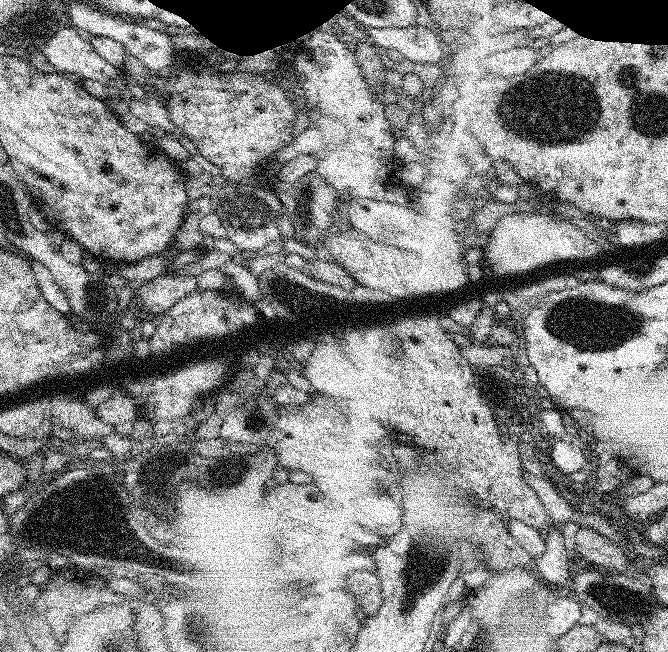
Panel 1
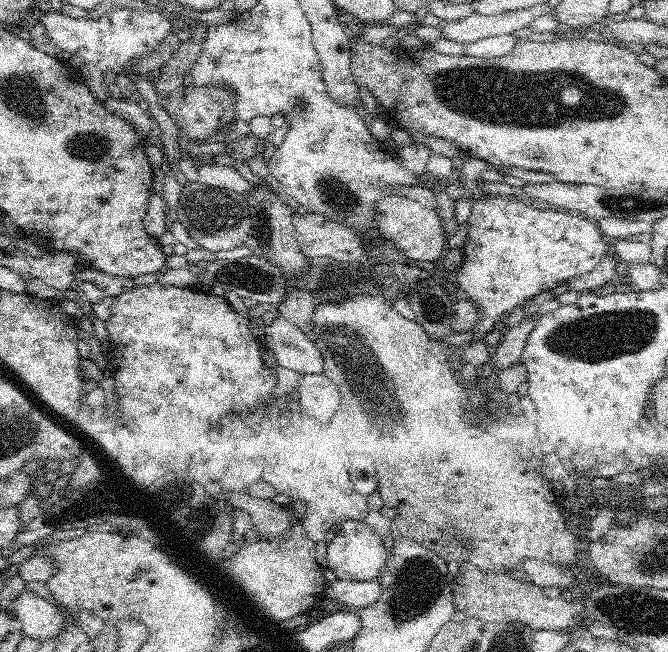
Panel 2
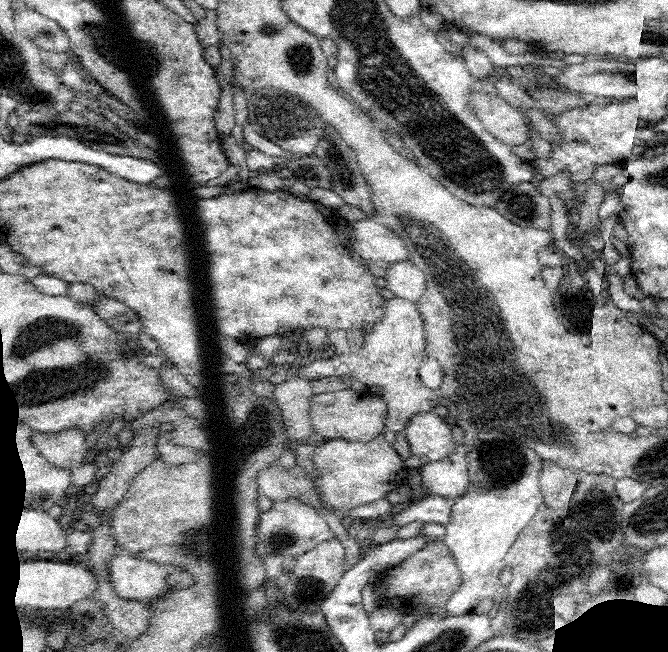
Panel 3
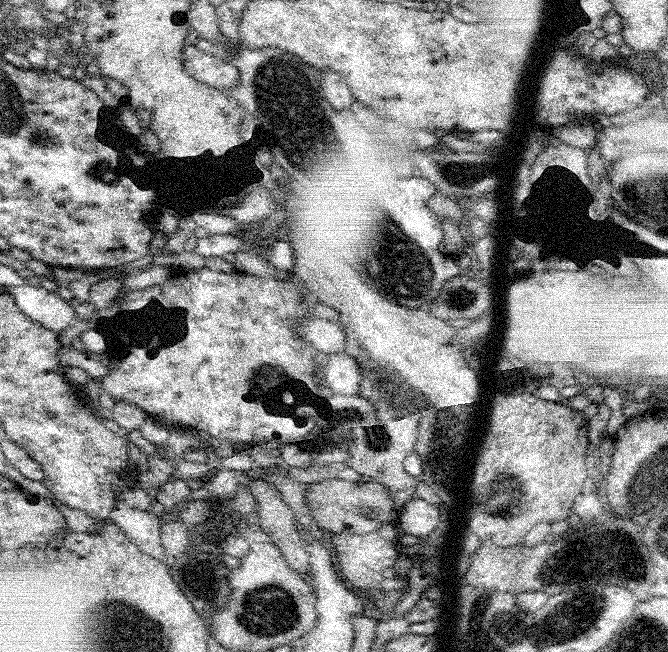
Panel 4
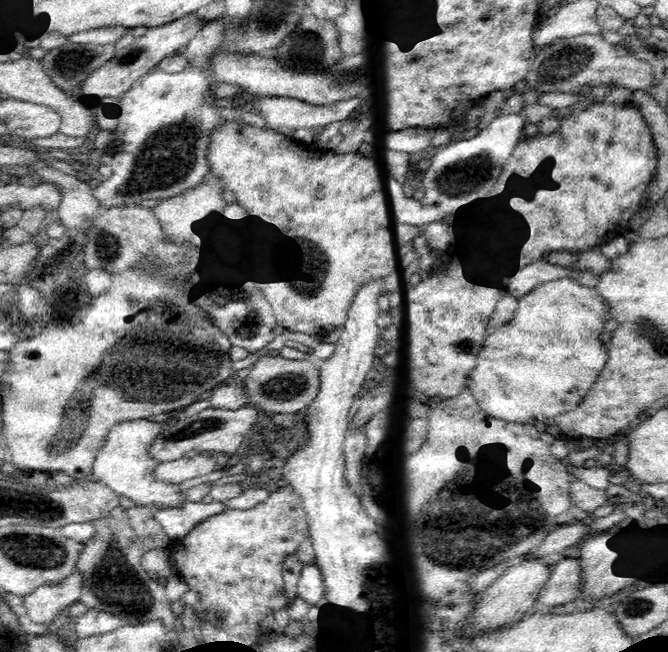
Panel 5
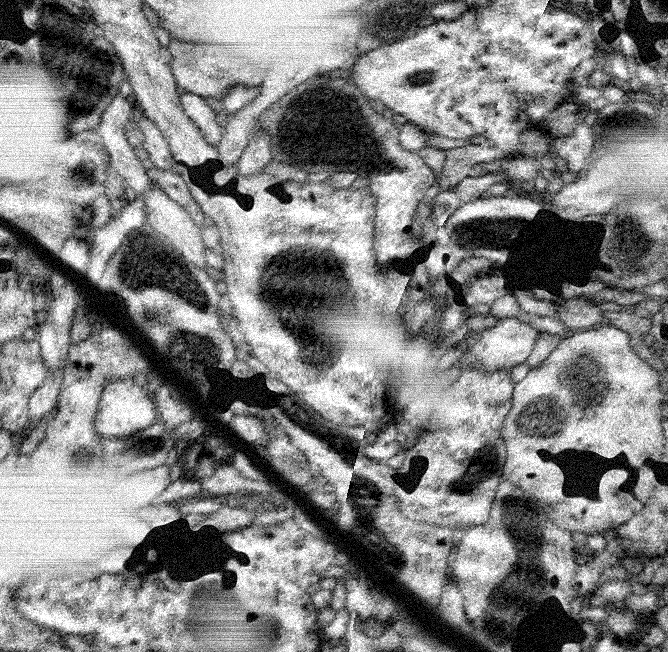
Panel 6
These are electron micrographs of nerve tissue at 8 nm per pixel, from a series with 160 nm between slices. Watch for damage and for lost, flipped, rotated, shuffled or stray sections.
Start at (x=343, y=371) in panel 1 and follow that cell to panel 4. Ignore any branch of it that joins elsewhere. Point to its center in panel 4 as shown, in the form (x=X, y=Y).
(x=340, y=376)

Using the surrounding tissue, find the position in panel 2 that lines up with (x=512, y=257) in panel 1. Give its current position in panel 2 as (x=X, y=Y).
(x=477, y=226)

